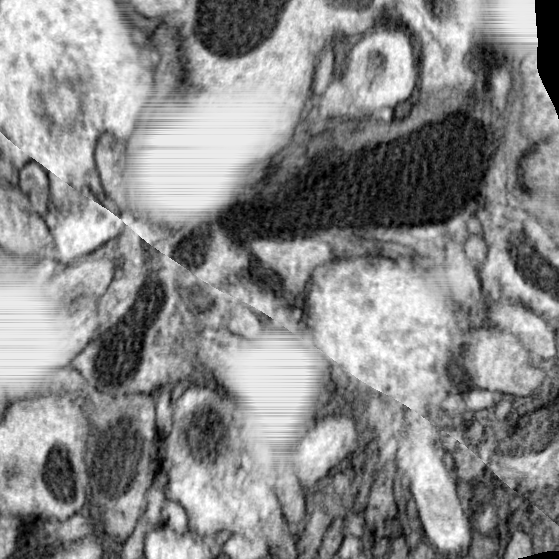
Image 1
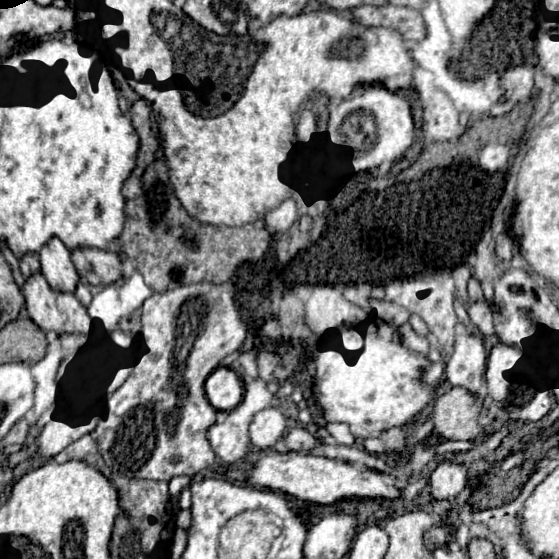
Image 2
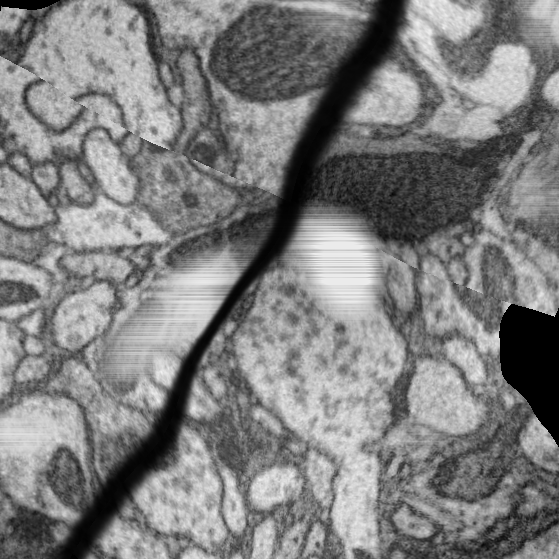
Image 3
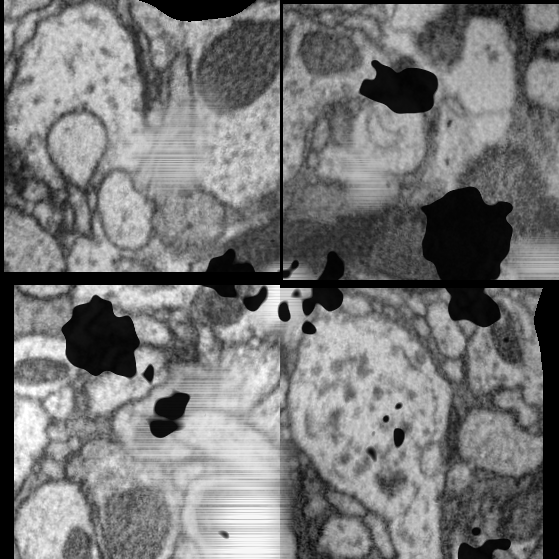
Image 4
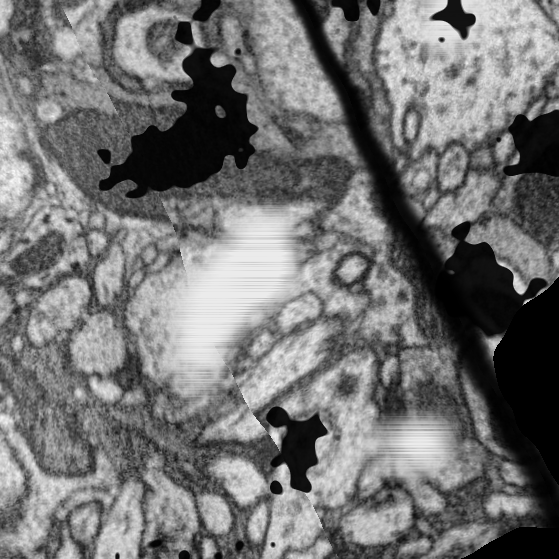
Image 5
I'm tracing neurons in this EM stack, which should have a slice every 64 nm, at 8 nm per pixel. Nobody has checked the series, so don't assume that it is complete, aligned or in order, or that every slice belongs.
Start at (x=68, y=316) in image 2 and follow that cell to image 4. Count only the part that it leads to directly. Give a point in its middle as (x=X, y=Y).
(x=32, y=256)

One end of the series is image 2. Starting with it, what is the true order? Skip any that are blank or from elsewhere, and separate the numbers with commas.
2, 5, 1, 3, 4

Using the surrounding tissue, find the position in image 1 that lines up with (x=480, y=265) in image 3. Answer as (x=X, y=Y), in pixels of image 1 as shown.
(x=499, y=234)

